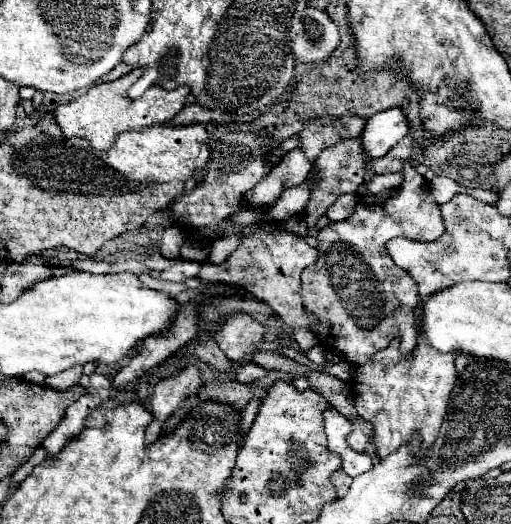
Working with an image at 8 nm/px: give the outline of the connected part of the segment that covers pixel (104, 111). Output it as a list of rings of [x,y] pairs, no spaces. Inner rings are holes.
[[[136,68],[128,76],[118,78],[116,82],[96,84],[86,94],[78,96],[76,100],[62,104],[62,106],[56,106],[54,116],[56,116],[56,122],[62,128],[64,136],[66,138],[86,136],[94,148],[106,150],[106,148],[110,148],[110,144],[114,142],[114,136],[118,136],[118,132],[124,132],[130,128],[138,130],[138,128],[146,128],[152,124],[168,124],[182,110],[182,106],[188,102],[190,88],[178,86],[176,90],[168,92],[162,86],[150,86],[140,98],[130,100],[128,88],[142,76],[142,72],[144,72],[142,68]]]

